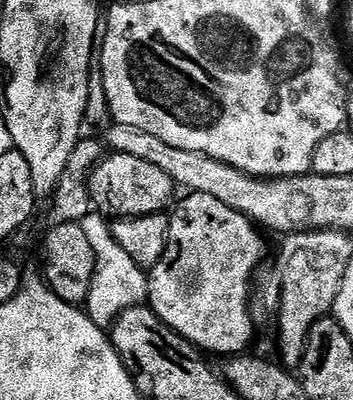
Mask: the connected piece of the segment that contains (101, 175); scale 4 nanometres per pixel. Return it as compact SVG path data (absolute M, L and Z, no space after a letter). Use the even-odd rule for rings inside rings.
M115 153L105 154L92 170L88 188L93 208L97 212L107 212L116 219L133 219L167 212L178 195L178 188L170 173L165 173L158 169L158 165L150 165L150 161L142 161L139 157ZM107 207L109 212L106 210Z

